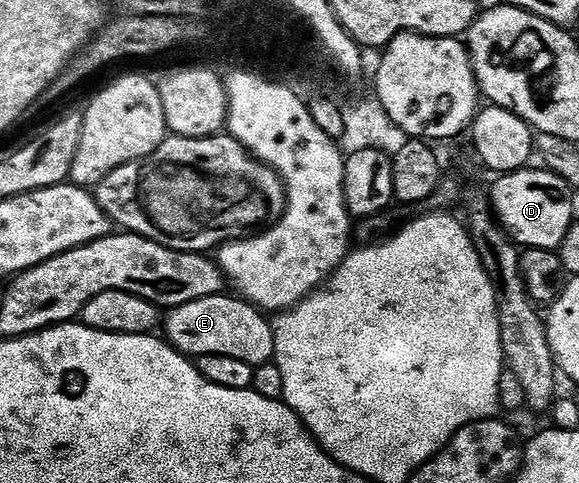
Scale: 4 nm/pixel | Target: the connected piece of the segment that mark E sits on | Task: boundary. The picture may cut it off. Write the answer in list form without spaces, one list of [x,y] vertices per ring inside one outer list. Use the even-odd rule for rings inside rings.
[[[229,293],[199,297],[199,301],[187,301],[187,305],[170,307],[164,312],[163,327],[164,323],[164,338],[170,347],[177,348],[182,355],[235,357],[238,361],[247,361],[247,365],[254,369],[261,369],[265,362],[273,359],[275,337],[266,312]]]

